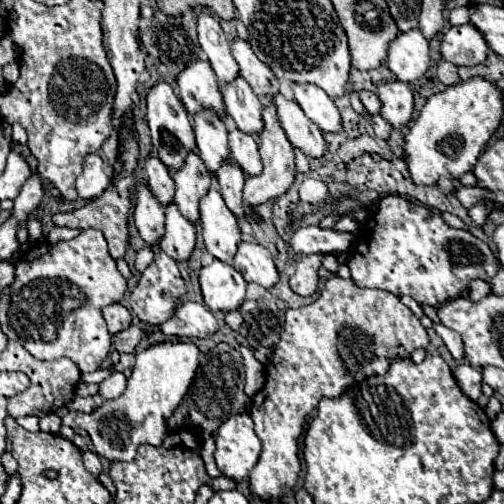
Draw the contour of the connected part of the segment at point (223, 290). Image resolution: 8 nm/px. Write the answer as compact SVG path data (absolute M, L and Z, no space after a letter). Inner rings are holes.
M219 259L199 271L199 283L211 311L235 311L245 299L245 279L239 271Z

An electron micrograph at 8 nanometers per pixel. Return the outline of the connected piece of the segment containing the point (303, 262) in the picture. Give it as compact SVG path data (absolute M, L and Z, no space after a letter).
M315 253L315 255L303 255L297 265L295 265L295 273L291 275L289 279L289 285L291 289L297 293L297 295L303 295L303 297L309 297L317 291L317 281L319 281L319 267L321 267L321 259L323 259L323 253Z

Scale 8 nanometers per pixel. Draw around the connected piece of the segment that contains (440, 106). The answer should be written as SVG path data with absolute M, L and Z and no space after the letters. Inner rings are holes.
M471 77L431 95L425 101L417 121L409 129L403 145L409 173L415 179L415 183L435 185L441 173L453 179L471 171L485 143L501 125L501 119L503 93L493 81L485 77Z

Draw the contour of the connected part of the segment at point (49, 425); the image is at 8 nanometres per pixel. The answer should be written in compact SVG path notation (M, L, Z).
M49 413L49 415L41 417L39 425L41 425L41 429L43 429L43 431L49 431L49 433L59 433L59 429L61 429L61 419L59 419L55 413Z

